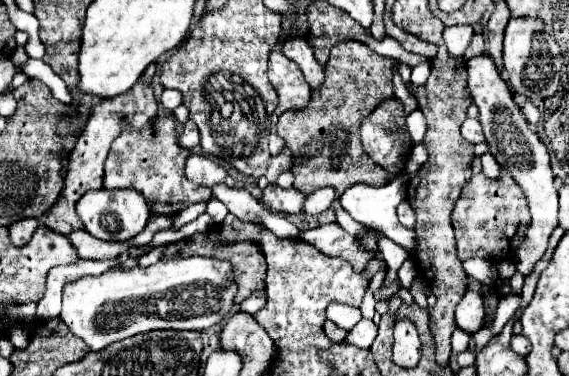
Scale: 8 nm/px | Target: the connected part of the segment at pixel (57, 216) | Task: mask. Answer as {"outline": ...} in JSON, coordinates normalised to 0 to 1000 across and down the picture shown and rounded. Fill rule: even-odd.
{"outline":[[[250,207],[221,250],[179,266],[176,277],[169,277],[162,287],[162,303],[158,303],[158,314],[155,314],[155,324],[151,324],[151,335],[148,335],[148,346],[144,346],[127,410],[123,410],[123,441],[120,441],[112,505],[109,505],[105,527],[98,532],[98,548],[91,548],[91,559],[84,559],[84,569],[77,574],[77,601],[91,606],[91,612],[102,612],[102,622],[112,622],[112,628],[120,628],[130,612],[144,612],[148,606],[148,596],[141,590],[141,580],[134,569],[134,537],[155,505],[176,505],[179,500],[183,426],[190,415],[193,383],[211,362],[214,324],[225,324],[236,340],[253,340],[257,324],[274,309],[274,287],[278,287],[278,277],[271,266],[267,229],[257,229],[250,218]]]}

